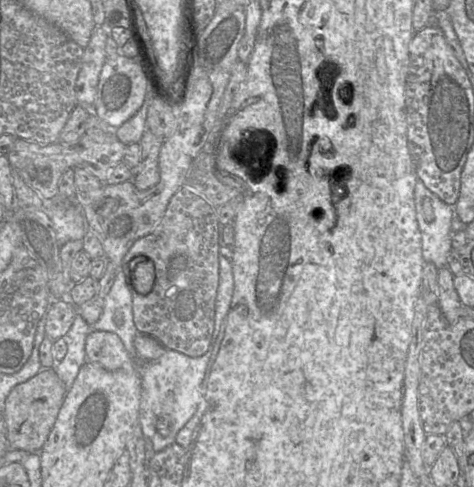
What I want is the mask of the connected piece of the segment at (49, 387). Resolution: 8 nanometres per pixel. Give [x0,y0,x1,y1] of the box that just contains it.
[3,368,67,453]

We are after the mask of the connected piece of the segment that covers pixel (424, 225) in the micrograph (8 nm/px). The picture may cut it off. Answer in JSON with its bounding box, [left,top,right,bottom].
[414,178,455,269]

